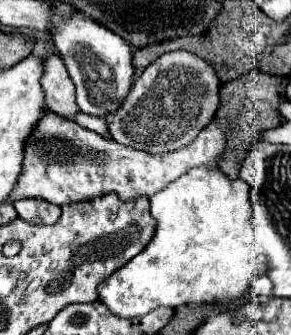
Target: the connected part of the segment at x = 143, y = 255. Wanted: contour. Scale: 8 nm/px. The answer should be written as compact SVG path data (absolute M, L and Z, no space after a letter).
M197 167L169 183L149 201L151 215L157 221L153 239L139 255L135 255L127 265L117 269L97 287L99 301L103 301L109 311L113 311L113 315L139 317L157 307L177 309L181 305L197 307L205 303L233 301L245 295L253 277L267 273L269 259L265 257L265 253L253 250L255 243L249 243L250 250L247 249L247 241L253 237L253 213L249 203L249 187L243 179L229 179L219 169Z

